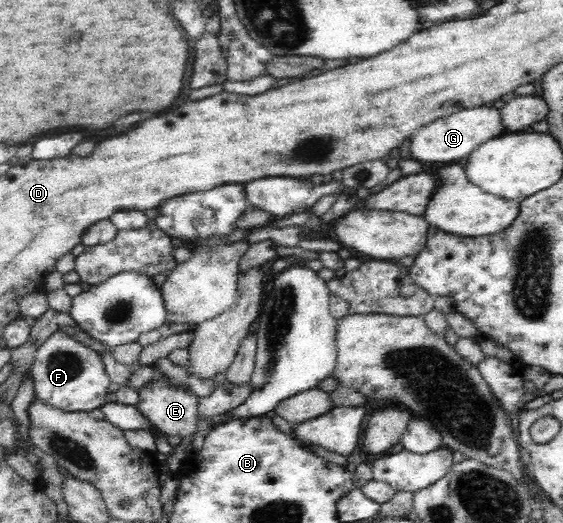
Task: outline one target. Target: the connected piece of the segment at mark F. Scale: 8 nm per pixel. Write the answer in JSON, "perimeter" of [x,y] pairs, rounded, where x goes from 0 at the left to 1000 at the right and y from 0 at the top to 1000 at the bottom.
{"perimeter":[[[99,633],[64,671],[53,706],[62,755],[71,771],[98,782],[130,788],[153,788],[183,778],[192,757],[197,728],[188,713],[178,673],[131,650],[114,635]]]}

